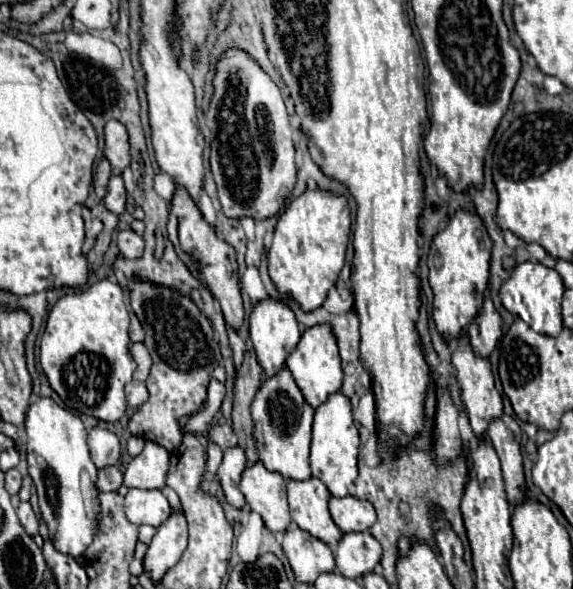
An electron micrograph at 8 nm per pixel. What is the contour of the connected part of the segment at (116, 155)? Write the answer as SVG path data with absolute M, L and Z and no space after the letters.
M110 120L104 126L104 144L104 156L112 164L112 174L122 174L130 164L130 148L126 128L118 120Z

